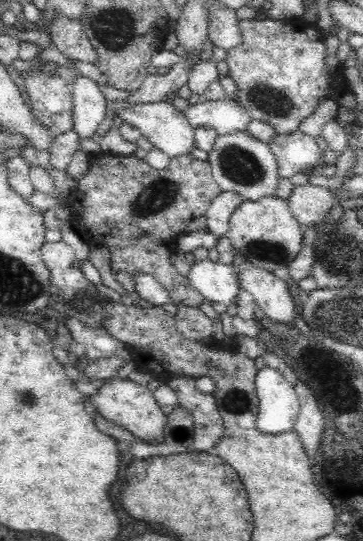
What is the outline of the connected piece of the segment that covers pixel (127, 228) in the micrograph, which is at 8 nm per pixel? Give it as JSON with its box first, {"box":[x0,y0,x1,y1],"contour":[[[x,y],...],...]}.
{"box":[68,151,221,306],"contour":[[[101,151],[89,157],[88,173],[77,181],[75,190],[68,196],[68,202],[72,209],[72,226],[91,247],[91,253],[95,253],[95,249],[107,249],[110,269],[127,271],[129,275],[148,273],[169,290],[173,301],[186,306],[199,306],[205,299],[191,287],[187,276],[175,268],[175,249],[179,249],[175,239],[181,234],[208,231],[206,211],[211,200],[221,193],[213,180],[209,162],[194,159],[187,154],[179,155],[170,159],[167,168],[159,170],[138,158],[134,152],[114,155]]]}

